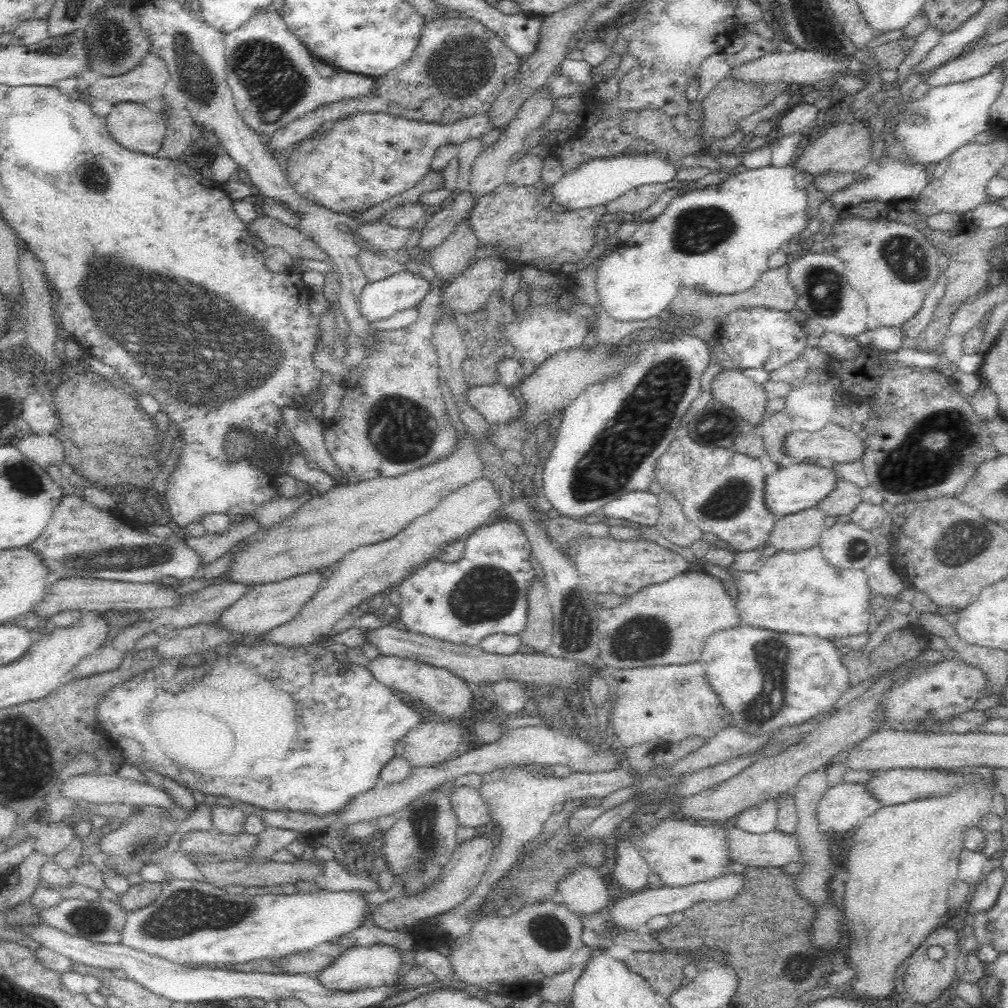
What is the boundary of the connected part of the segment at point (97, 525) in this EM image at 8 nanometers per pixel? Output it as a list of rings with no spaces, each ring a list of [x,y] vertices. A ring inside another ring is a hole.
[[[78,494],[63,495],[60,504],[54,509],[52,518],[42,534],[30,543],[40,559],[50,569],[53,580],[66,576],[90,576],[106,580],[134,583],[157,582],[162,576],[173,576],[177,582],[196,578],[201,569],[198,554],[186,547],[184,539],[170,535],[167,539],[156,537],[151,533],[140,533],[128,526],[116,514],[106,513],[90,505]]]

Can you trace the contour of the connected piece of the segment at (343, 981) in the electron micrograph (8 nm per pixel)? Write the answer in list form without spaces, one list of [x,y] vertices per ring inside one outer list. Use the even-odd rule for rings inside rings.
[[[376,943],[371,946],[350,947],[333,965],[320,970],[316,975],[322,986],[332,990],[353,991],[392,985],[396,982],[402,962],[401,953],[394,945]]]

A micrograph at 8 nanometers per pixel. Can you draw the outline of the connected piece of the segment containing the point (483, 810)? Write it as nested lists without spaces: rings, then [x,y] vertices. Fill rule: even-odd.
[[[470,786],[455,787],[448,794],[450,805],[462,827],[482,827],[493,823],[487,803]]]

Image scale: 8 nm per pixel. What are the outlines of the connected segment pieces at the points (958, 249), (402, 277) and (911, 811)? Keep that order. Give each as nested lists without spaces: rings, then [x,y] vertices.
[[[961,220],[959,224],[949,230],[931,229],[926,222],[918,224],[914,222],[916,228],[922,228],[924,236],[939,250],[949,252],[948,269],[945,271],[945,284],[943,290],[944,297],[940,300],[933,320],[916,339],[913,344],[914,348],[922,351],[933,352],[940,347],[944,338],[947,336],[952,316],[971,299],[980,295],[988,287],[989,276],[992,271],[990,259],[992,256],[992,248],[1001,245],[1003,240],[996,235],[998,230],[985,229],[977,224],[973,224],[970,220]]]
[[[400,272],[364,286],[359,306],[364,319],[388,319],[418,305],[429,292],[430,282],[412,272]]]
[[[971,781],[946,795],[881,806],[854,832],[846,862],[849,879],[845,881],[842,921],[848,940],[847,964],[857,972],[851,988],[860,998],[888,996],[894,988],[900,962],[940,926],[942,919],[947,919],[947,894],[952,883],[958,880],[959,854],[965,849],[964,832],[978,828],[980,820],[990,814],[994,795],[997,792],[990,785],[980,791]]]

